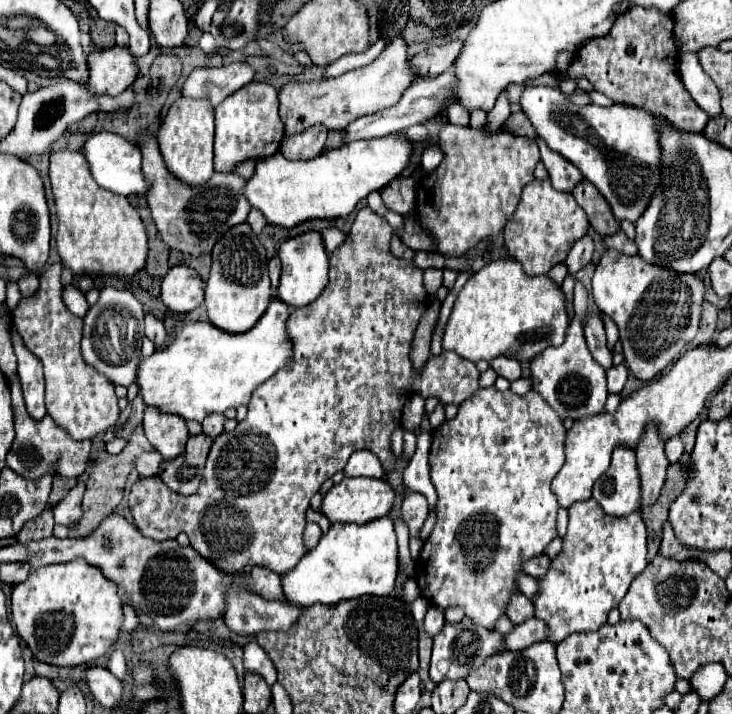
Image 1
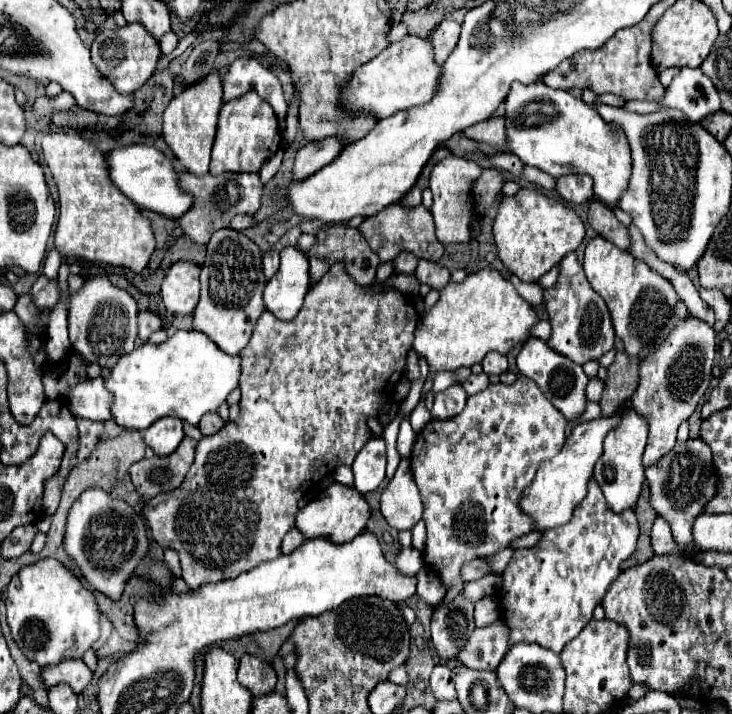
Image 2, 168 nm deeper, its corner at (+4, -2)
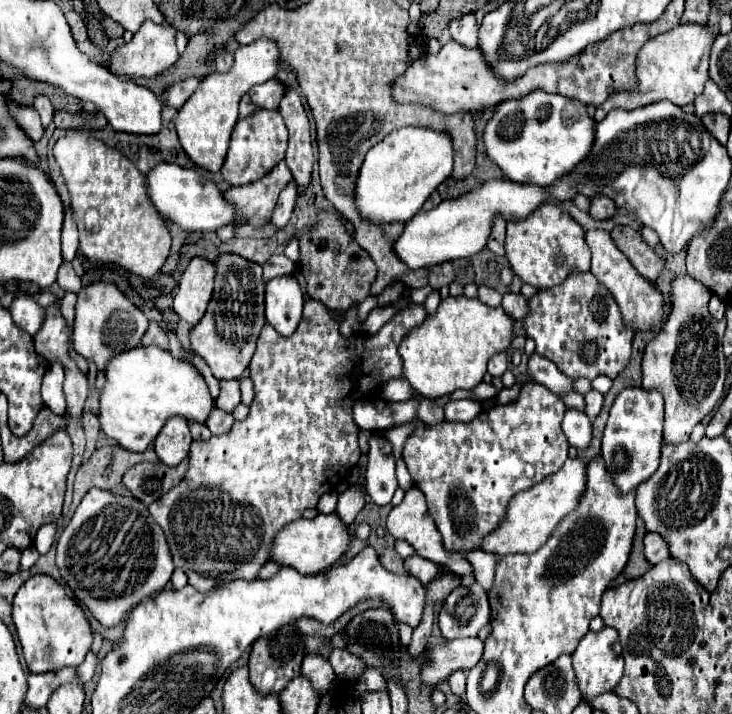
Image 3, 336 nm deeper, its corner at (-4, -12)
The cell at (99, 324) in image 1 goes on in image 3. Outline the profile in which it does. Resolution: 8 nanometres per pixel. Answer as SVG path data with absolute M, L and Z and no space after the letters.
M94 282L78 292L76 316L74 316L74 348L88 362L94 362L98 370L106 370L108 362L122 350L140 346L140 340L148 328L148 318L138 306L130 302L114 284Z

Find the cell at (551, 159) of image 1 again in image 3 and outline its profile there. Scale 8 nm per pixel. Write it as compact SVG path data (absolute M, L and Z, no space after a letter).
M594 194L594 196L590 198L588 214L590 214L592 218L596 218L596 220L608 220L608 218L612 218L612 216L616 214L616 206L614 206L614 202L612 202L608 196L604 196L604 194Z

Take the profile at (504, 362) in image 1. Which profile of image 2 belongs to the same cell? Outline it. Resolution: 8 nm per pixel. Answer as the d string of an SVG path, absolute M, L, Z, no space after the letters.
M498 352L486 354L486 358L482 360L482 366L484 366L484 372L486 372L486 374L496 374L496 376L500 376L502 372L508 370L506 356L504 356L504 354L498 354Z

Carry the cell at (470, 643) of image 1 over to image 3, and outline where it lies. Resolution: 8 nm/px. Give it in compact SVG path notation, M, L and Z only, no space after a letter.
M478 582L472 586L456 588L442 606L438 616L440 632L446 640L478 636L490 622L490 604Z

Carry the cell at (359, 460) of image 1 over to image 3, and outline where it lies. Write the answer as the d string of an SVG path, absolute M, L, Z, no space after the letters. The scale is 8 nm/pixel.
M370 438L368 466L366 466L366 486L374 504L390 504L394 490L398 486L394 474L394 456L392 446L384 438Z

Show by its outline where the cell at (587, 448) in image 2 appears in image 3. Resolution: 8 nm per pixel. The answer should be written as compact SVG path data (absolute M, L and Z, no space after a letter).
M580 456L568 458L558 472L546 476L546 480L538 482L534 488L520 492L518 498L510 502L506 520L490 536L486 536L486 542L482 542L482 550L494 554L530 554L546 544L546 540L558 528L560 520L578 508L580 498L586 490L586 466L588 462L584 462Z

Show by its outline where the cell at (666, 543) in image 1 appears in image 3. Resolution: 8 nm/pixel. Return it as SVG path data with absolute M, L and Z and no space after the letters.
M648 532L644 536L644 556L652 564L658 564L658 562L670 558L670 550L668 550L666 540L656 532Z

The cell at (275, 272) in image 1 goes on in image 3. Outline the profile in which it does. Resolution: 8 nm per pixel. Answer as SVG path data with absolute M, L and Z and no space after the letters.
M284 254L280 256L270 256L264 264L264 280L272 280L272 278L280 278L280 276L286 276L286 274L292 274L296 264L292 260L288 260Z

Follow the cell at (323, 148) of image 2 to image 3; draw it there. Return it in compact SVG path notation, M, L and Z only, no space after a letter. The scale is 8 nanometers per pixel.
M290 180L286 184L286 188L280 192L280 198L278 198L278 204L276 204L276 210L274 210L274 216L272 216L272 224L282 228L288 224L294 208L296 208L296 198L298 198L298 186L296 186L296 180Z

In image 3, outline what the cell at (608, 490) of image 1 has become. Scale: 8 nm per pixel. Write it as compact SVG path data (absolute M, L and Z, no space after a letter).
M642 388L622 390L610 410L610 418L602 438L602 458L606 470L612 476L620 494L632 492L636 486L646 482L658 468L660 446L662 446L662 420L664 402L658 392L642 392Z

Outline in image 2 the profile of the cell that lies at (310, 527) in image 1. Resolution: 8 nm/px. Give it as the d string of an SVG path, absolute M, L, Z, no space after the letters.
M292 528L292 530L284 536L280 550L282 550L282 554L290 554L290 552L292 552L296 546L300 546L302 542L304 542L304 536L302 536L296 528Z

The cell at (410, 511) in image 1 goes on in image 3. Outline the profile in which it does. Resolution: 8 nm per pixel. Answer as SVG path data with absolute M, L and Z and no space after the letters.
M416 486L408 488L404 500L390 510L388 520L386 520L386 528L388 528L388 532L390 532L394 538L402 538L402 540L410 542L410 544L416 548L416 554L418 554L418 556L428 558L428 560L432 560L432 562L436 562L436 564L444 564L444 566L448 566L452 572L466 574L466 566L468 566L470 562L466 562L466 560L464 560L462 556L458 556L458 554L450 556L450 554L442 548L442 540L440 540L440 536L438 536L438 530L436 530L436 526L434 526L432 516L428 514L426 500L424 500L422 492L420 492Z

